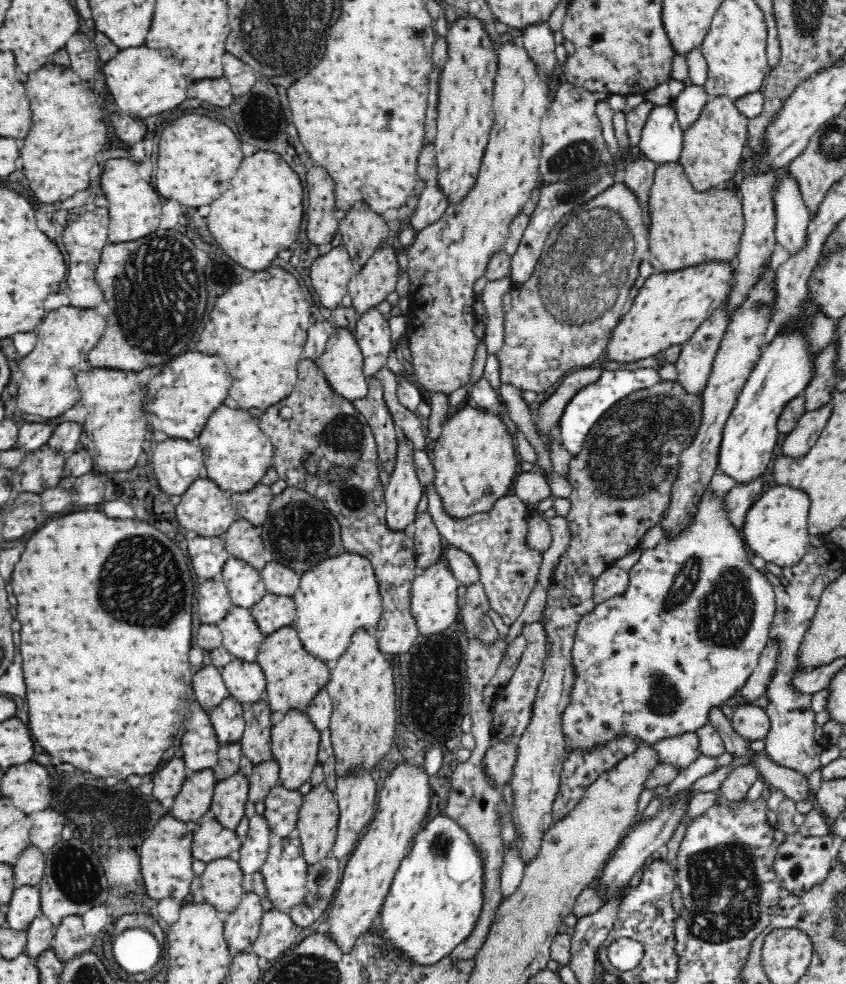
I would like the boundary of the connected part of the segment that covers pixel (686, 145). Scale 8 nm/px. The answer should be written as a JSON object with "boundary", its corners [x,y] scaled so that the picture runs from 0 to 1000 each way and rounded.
{"boundary":[[[853,97],[839,100],[825,122],[812,134],[807,134],[807,154],[801,167],[807,170],[811,180],[824,195],[846,191],[849,187],[856,187],[870,178],[878,165],[882,138],[885,138],[884,125],[885,120],[870,110],[868,101]]]}

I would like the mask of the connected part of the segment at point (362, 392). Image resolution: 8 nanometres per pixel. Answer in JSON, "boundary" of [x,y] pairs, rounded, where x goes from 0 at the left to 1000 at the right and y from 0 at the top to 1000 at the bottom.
{"boundary":[[[407,332],[395,334],[381,362],[372,369],[384,380],[392,396],[409,407],[426,407],[435,400],[429,360],[414,335]]]}

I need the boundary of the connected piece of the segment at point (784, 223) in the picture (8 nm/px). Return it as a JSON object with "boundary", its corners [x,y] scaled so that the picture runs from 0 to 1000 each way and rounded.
{"boundary":[[[929,173],[922,179],[917,189],[918,191],[914,197],[917,214],[916,241],[918,246],[935,259],[941,258],[941,256],[946,256],[953,250],[953,244],[955,244],[953,234],[955,234],[955,228],[957,228],[959,224],[955,216],[956,212],[948,202],[946,189]]]}

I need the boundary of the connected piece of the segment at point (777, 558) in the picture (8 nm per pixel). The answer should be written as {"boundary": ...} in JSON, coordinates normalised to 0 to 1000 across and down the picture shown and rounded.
{"boundary":[[[916,493],[908,496],[882,520],[876,536],[882,556],[887,561],[900,565],[904,571],[915,571],[924,578],[937,576],[957,558],[955,520],[957,520],[957,503],[950,500],[950,497],[936,496],[934,493]]]}

